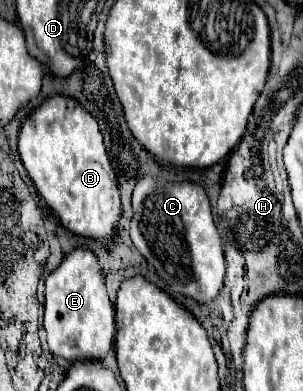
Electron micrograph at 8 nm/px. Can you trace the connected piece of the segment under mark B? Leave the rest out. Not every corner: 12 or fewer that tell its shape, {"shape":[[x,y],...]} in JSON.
{"shape":[[64,95],[18,151],[64,229],[108,247],[122,203],[94,117]]}

